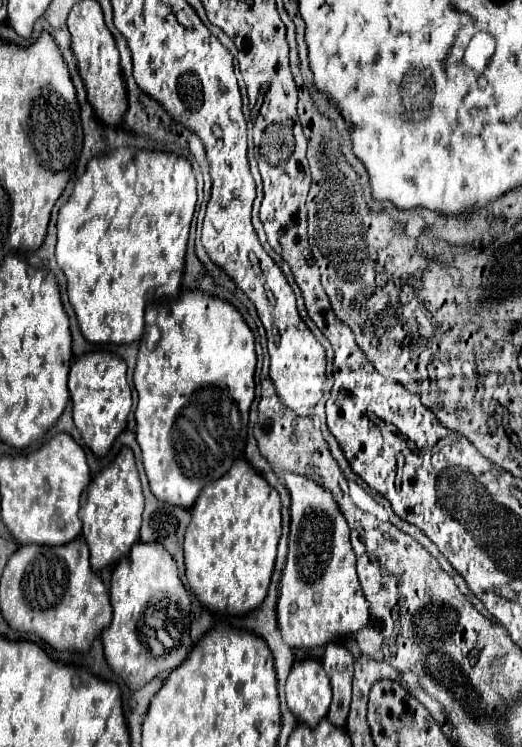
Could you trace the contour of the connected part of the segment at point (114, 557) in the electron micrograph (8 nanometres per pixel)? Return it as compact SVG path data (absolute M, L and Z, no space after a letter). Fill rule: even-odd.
M123 447L121 453L113 459L113 463L103 471L99 471L89 483L85 495L85 507L81 511L83 537L91 551L93 571L103 569L105 565L113 565L121 557L129 555L131 545L139 541L142 513L143 492L135 467L135 457L129 447Z

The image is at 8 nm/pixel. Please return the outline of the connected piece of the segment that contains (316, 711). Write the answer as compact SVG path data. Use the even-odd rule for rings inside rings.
M305 659L295 663L285 693L291 713L309 727L317 727L317 723L327 715L331 703L329 677L325 675L321 661Z

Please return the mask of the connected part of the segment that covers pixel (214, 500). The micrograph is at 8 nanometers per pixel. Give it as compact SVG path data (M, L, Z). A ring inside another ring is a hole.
M237 459L233 467L209 487L201 489L197 503L191 507L191 523L185 533L185 567L187 581L199 601L217 613L241 615L257 609L269 587L273 565L277 557L277 543L281 537L281 501L279 493L245 461Z

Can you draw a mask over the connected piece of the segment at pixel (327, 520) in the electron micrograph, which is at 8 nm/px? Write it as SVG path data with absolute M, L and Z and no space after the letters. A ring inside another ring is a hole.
M283 471L285 487L291 495L291 537L289 537L289 555L283 567L281 585L279 585L279 601L277 601L277 621L283 633L283 641L289 647L319 647L327 645L329 641L357 633L369 619L369 605L363 597L361 583L355 569L355 555L349 543L349 527L333 493L313 479L305 475L297 475L291 471Z

